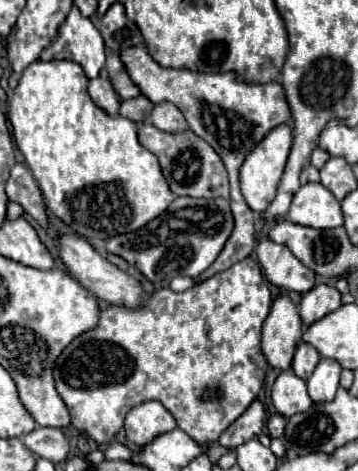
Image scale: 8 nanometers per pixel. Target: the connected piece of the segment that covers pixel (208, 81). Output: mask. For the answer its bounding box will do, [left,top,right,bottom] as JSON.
[115,45,289,281]

